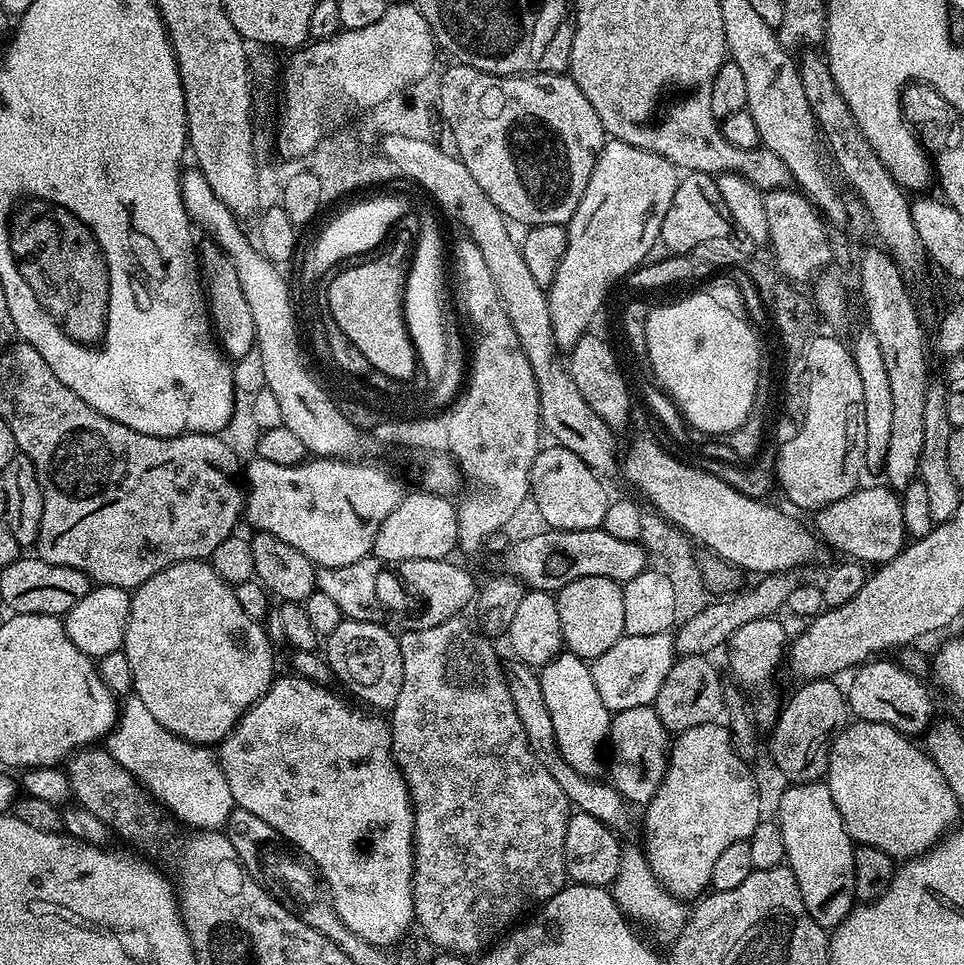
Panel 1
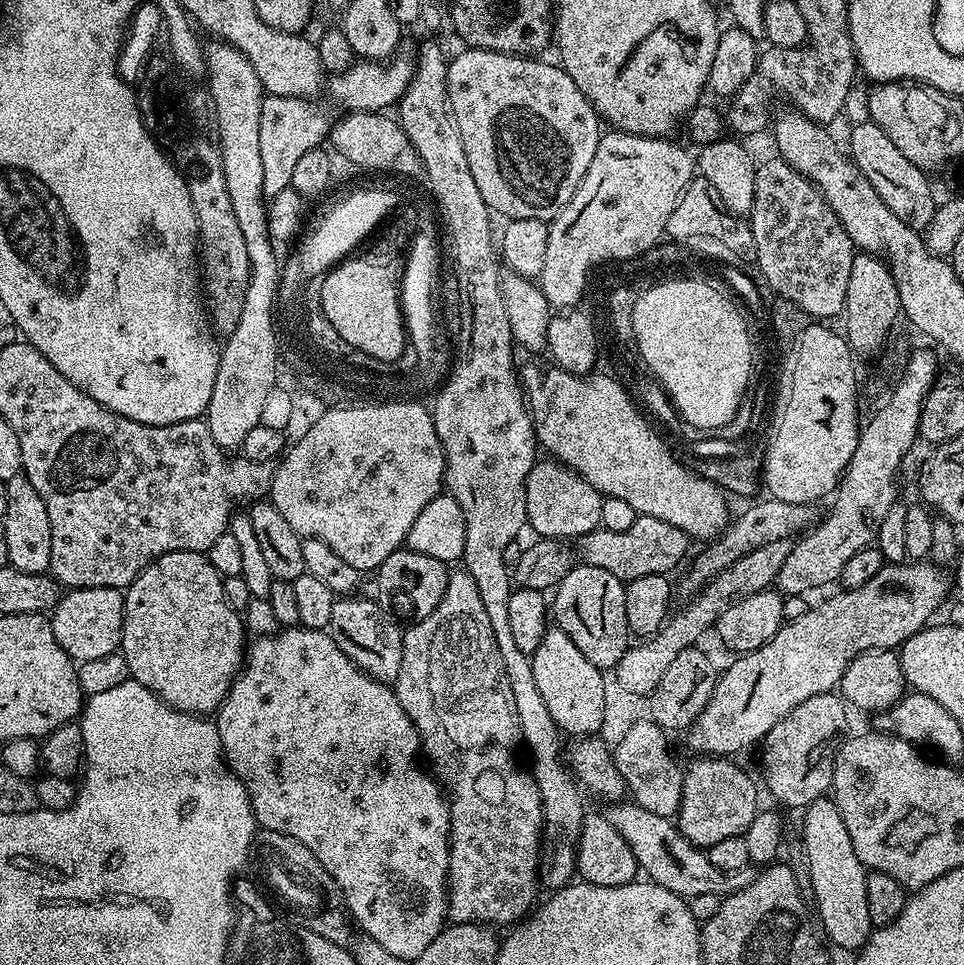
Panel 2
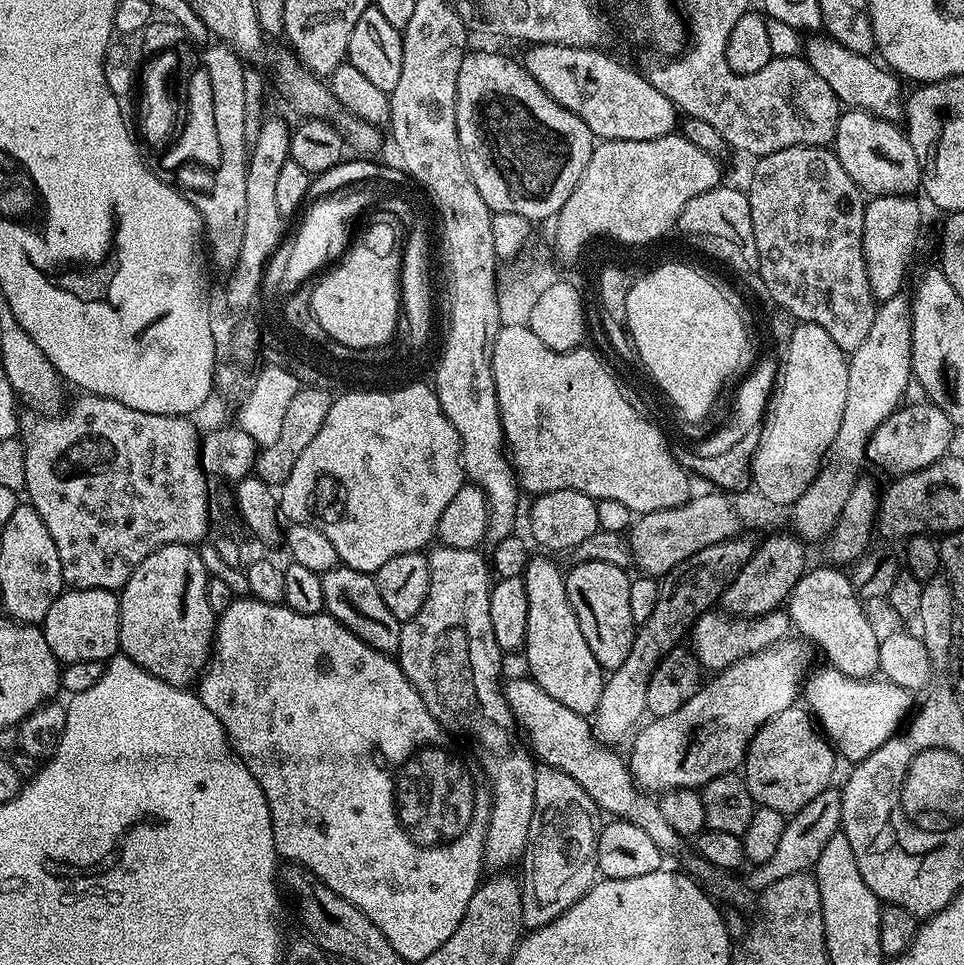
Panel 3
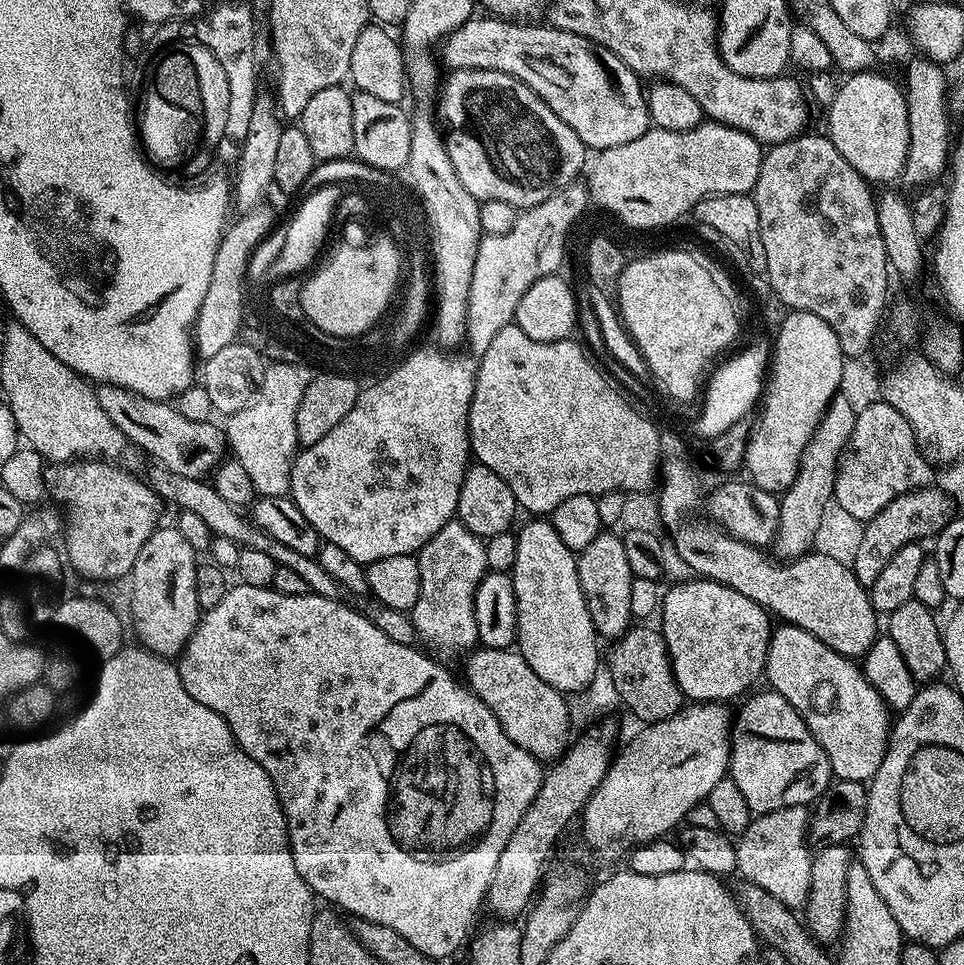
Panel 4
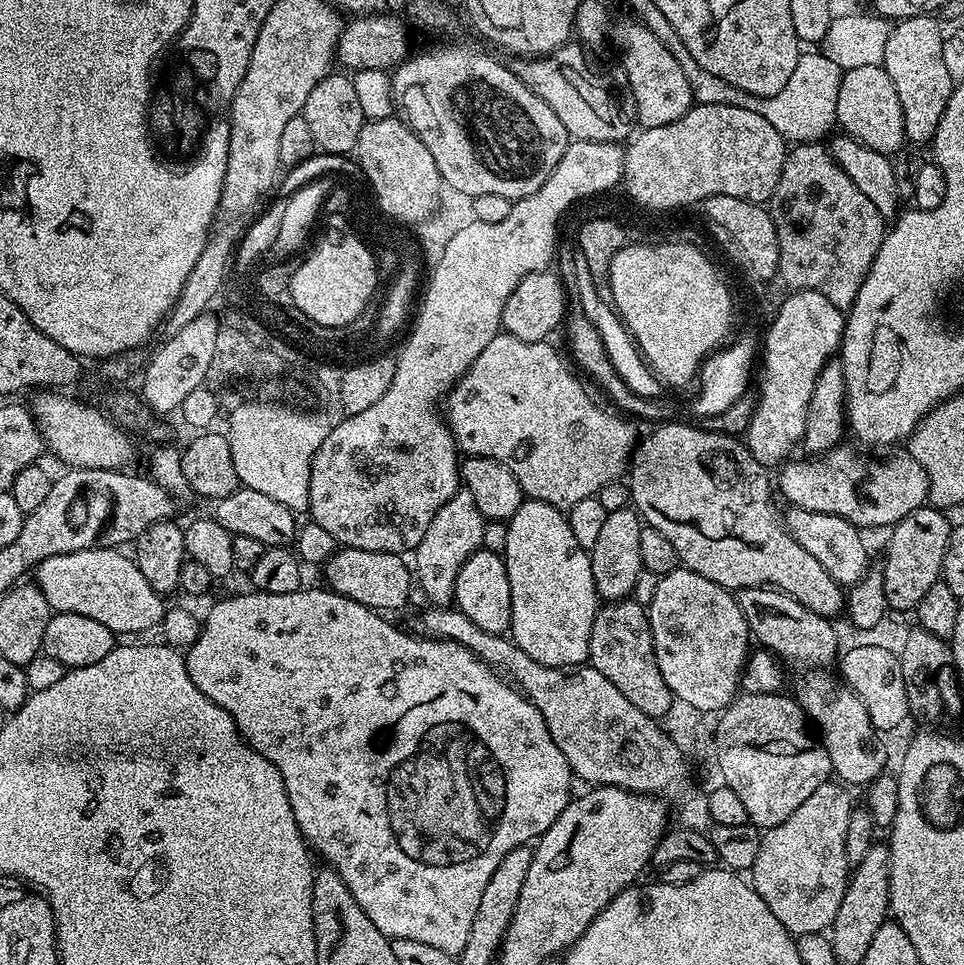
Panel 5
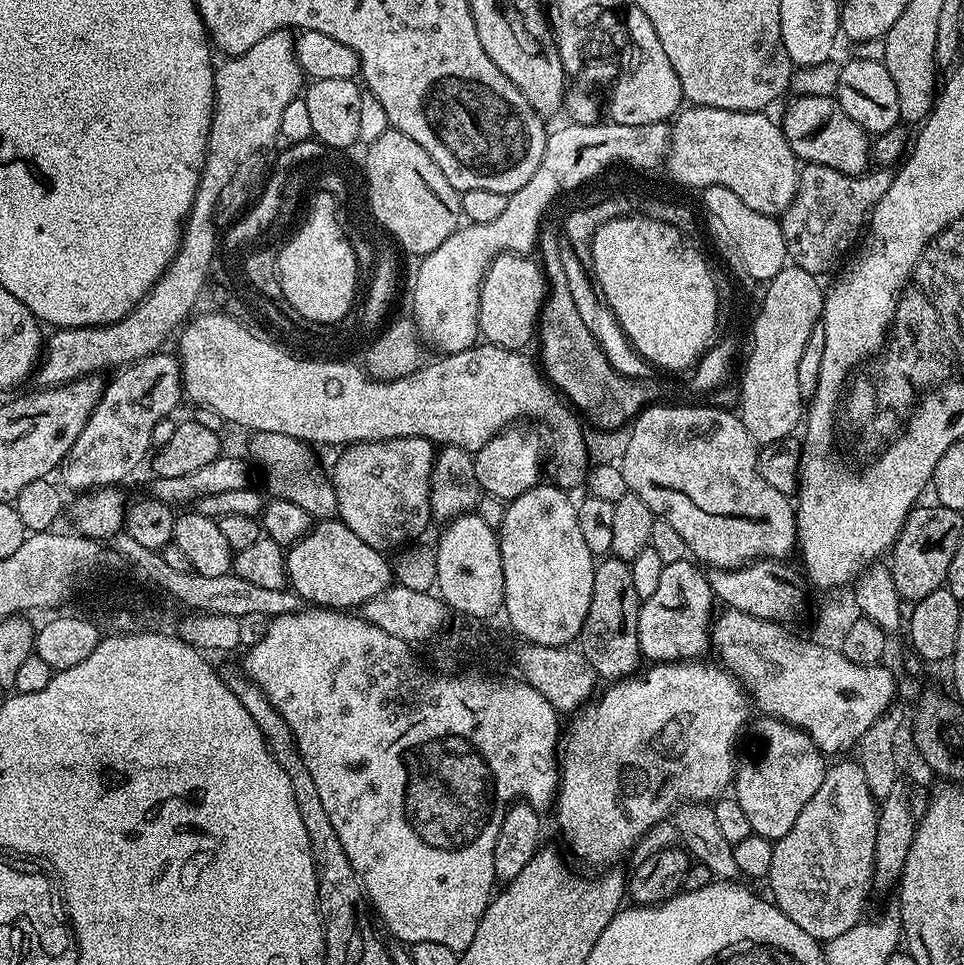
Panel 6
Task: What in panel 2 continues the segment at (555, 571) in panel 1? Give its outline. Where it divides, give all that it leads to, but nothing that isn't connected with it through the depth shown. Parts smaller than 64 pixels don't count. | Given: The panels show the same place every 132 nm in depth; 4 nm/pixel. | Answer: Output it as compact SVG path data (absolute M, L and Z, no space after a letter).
M639 515L629 531L610 531L598 528L582 536L578 548L582 550L581 559L599 569L608 570L626 584L632 580L649 577L650 574L667 575L671 573L685 556L690 538L670 523L658 518Z

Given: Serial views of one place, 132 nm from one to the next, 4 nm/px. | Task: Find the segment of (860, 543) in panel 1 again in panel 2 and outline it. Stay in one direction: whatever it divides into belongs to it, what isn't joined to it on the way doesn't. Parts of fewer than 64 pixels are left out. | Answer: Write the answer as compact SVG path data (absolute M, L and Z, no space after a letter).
M771 498L763 499L752 502L757 502L757 504L750 505L737 520L735 517L729 523L723 535L711 541L707 546L701 547L704 549L701 550L700 557L693 562L692 569L688 572L688 584L692 587L692 590L703 588L713 576L717 576L719 572L725 572L730 565L738 562L738 558L758 550L758 546L767 546L768 543L778 542L779 540L792 540L805 531L805 505L791 504L790 502L782 502Z

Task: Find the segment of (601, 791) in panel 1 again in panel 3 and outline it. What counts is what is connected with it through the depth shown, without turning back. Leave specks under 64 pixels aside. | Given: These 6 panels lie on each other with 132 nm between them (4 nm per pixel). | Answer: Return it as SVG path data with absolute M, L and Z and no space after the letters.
M829 786L818 794L818 798L810 798L802 810L791 813L785 819L782 838L778 838L778 847L774 854L766 862L755 865L752 873L746 878L748 888L752 890L763 890L778 882L778 878L790 878L790 874L808 872L815 869L818 862L818 854L834 834L841 831L840 819L842 818L841 789L836 786Z

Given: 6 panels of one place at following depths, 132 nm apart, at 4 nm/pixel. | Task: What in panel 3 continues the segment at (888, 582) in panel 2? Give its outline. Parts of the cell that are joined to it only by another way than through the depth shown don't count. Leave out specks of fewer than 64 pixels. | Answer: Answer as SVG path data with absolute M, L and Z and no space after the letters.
M803 638L779 640L777 644L768 648L749 651L748 655L730 667L715 673L709 684L708 681L701 683L694 698L690 698L690 702L674 710L674 714L649 719L631 737L632 753L626 756L628 769L637 789L644 792L660 792L659 794L671 794L677 790L700 790L716 776L735 773L743 765L748 743L760 727L770 718L782 714L782 710L797 703L806 673L813 667L812 652L814 653L813 645Z

